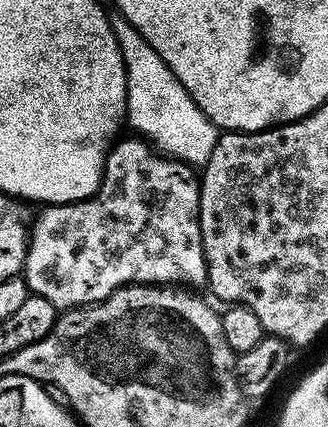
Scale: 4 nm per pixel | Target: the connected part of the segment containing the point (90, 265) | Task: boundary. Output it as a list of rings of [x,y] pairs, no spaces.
[[[140,136],[132,137],[122,137],[110,146],[101,183],[90,198],[62,206],[46,205],[42,209],[45,211],[34,222],[32,219],[29,226],[25,283],[30,294],[51,300],[58,311],[88,308],[107,300],[107,296],[124,286],[180,284],[201,288],[207,283],[203,232],[199,224],[201,184],[194,167],[158,152]]]

